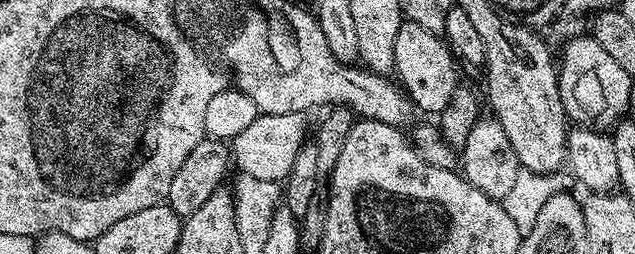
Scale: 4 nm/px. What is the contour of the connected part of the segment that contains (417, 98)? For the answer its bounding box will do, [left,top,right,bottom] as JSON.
[394,21,457,113]

